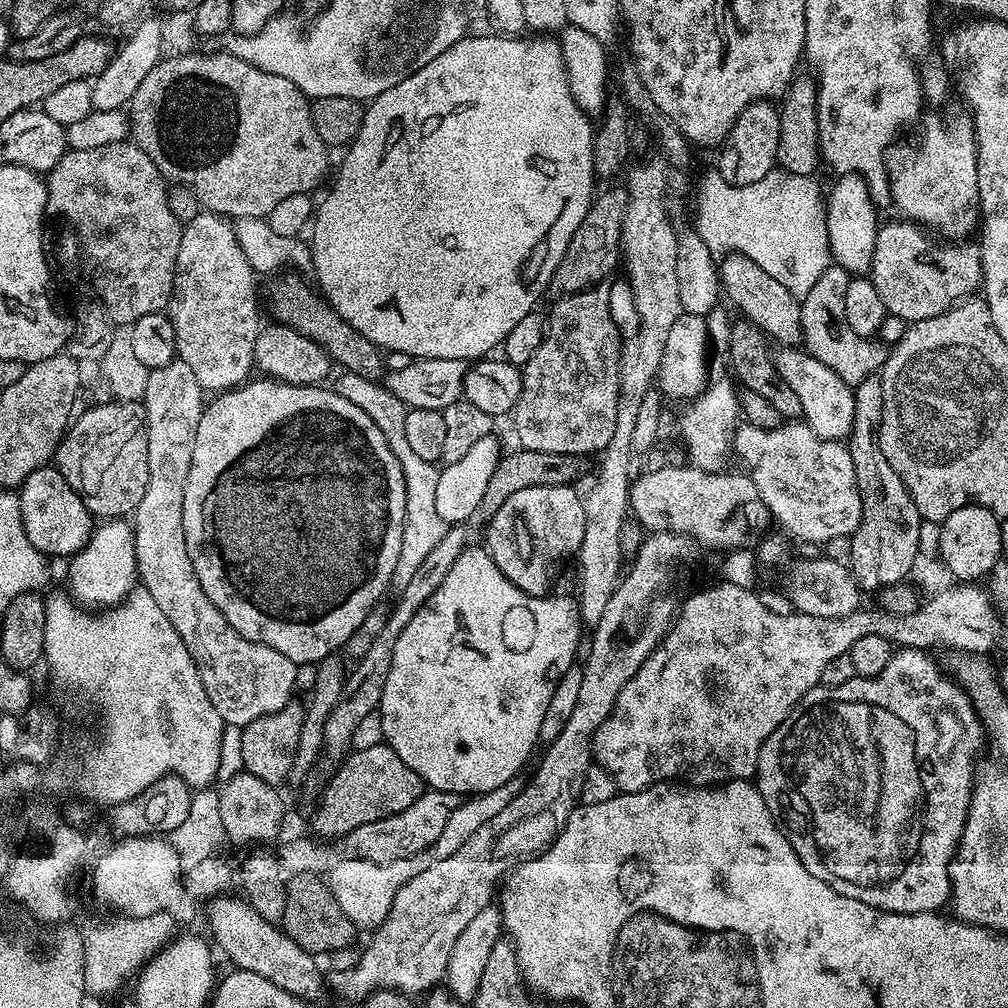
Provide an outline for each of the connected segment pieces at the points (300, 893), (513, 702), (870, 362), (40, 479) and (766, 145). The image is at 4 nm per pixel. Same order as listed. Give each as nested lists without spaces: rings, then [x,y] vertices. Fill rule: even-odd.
[[[312,873],[291,875],[286,882],[286,903],[280,926],[298,946],[315,956],[326,956],[336,949],[351,947],[358,928],[340,909],[327,881]]]
[[[469,546],[462,550],[462,554],[458,554],[458,562],[454,562],[454,567],[450,569],[450,574],[446,574],[442,586],[438,586],[434,594],[430,594],[426,606],[422,606],[422,610],[418,610],[418,614],[410,618],[406,630],[402,630],[398,646],[394,646],[394,662],[390,662],[390,674],[386,674],[386,686],[380,699],[378,715],[384,731],[384,743],[392,747],[394,754],[398,754],[398,758],[402,758],[402,762],[406,762],[406,766],[410,766],[414,774],[422,777],[429,789],[457,794],[484,793],[521,775],[519,772],[523,770],[524,763],[541,743],[539,731],[546,706],[554,695],[556,684],[577,659],[576,647],[582,635],[579,603],[573,597],[571,600],[568,596],[556,595],[531,596],[518,590],[518,586],[514,586],[514,582],[510,582],[510,578],[506,578],[506,574],[498,570],[487,547]]]
[[[835,264],[822,272],[822,278],[814,282],[809,292],[803,296],[800,305],[802,314],[802,344],[811,356],[818,358],[822,366],[830,366],[853,389],[866,378],[877,375],[888,357],[889,345],[876,338],[854,334],[846,320],[846,286],[850,274]]]
[[[47,464],[34,470],[21,485],[19,506],[22,510],[23,529],[30,544],[45,556],[70,558],[85,547],[94,526],[92,514],[86,510],[80,495],[63,478],[53,465]]]
[[[759,100],[746,106],[746,110],[738,114],[723,144],[719,145],[720,157],[714,164],[715,171],[720,172],[730,186],[750,186],[750,182],[762,182],[762,178],[777,167],[779,133],[780,109],[775,103]]]

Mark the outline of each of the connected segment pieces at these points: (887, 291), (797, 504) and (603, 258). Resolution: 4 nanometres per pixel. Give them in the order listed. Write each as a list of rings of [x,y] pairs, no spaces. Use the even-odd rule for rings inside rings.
[[[896,218],[893,224],[880,224],[874,242],[874,262],[870,279],[874,290],[882,297],[885,313],[897,316],[909,322],[934,318],[934,314],[942,314],[953,304],[967,300],[972,292],[981,287],[984,271],[980,265],[980,249],[972,242],[945,242],[935,235],[929,234],[923,227],[913,226],[903,218]]]
[[[744,422],[732,436],[732,448],[740,455],[754,486],[758,486],[758,494],[762,502],[766,502],[769,517],[775,523],[777,520],[789,537],[797,536],[808,544],[824,544],[827,540],[851,537],[860,525],[862,498],[858,494],[858,478],[854,478],[854,462],[850,462],[847,443],[824,440],[803,422],[784,422],[774,430],[758,430],[758,426]]]
[[[627,187],[608,188],[592,201],[586,218],[582,218],[582,226],[574,230],[574,238],[570,238],[570,246],[566,254],[562,254],[562,262],[558,262],[558,270],[548,283],[548,292],[553,297],[569,296],[587,288],[595,288],[605,283],[604,279],[617,270],[621,263],[620,239],[623,234],[623,220],[626,218],[628,202]]]

